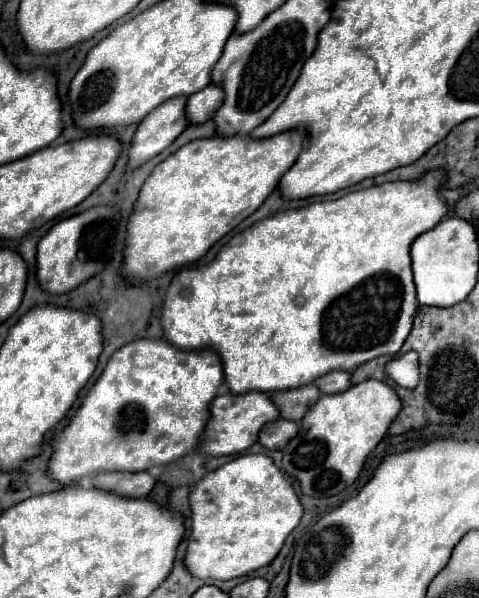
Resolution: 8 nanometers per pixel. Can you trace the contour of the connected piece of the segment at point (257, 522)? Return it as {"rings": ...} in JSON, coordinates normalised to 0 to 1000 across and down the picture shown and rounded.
{"rings":[[[499,761],[432,791],[395,824],[399,898],[386,952],[415,968],[478,972],[562,945],[599,895],[624,878],[633,848],[591,791],[557,761]]]}

